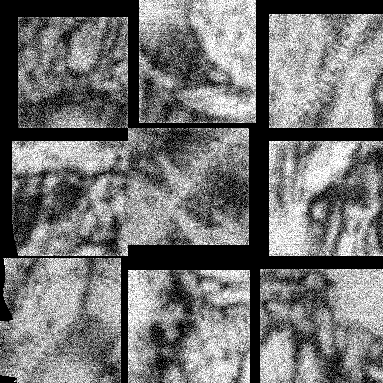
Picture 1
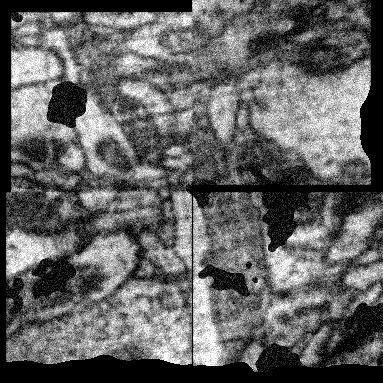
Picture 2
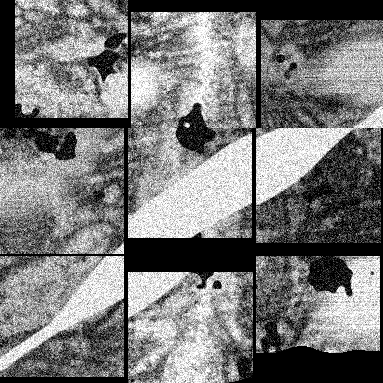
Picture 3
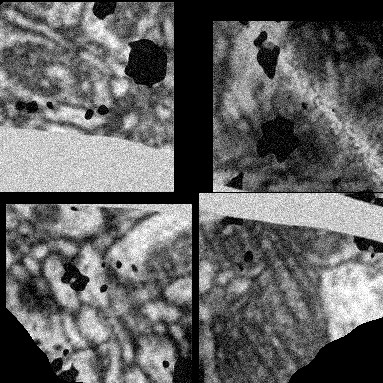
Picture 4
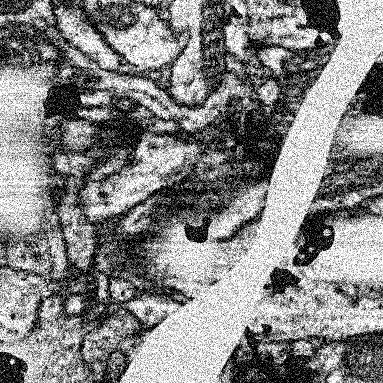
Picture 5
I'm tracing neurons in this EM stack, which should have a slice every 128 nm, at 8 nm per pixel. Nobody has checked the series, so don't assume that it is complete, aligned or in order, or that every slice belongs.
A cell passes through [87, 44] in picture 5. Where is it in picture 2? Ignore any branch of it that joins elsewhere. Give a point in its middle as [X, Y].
[108, 151]

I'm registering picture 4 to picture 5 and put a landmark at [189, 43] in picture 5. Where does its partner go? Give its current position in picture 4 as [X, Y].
[133, 252]

